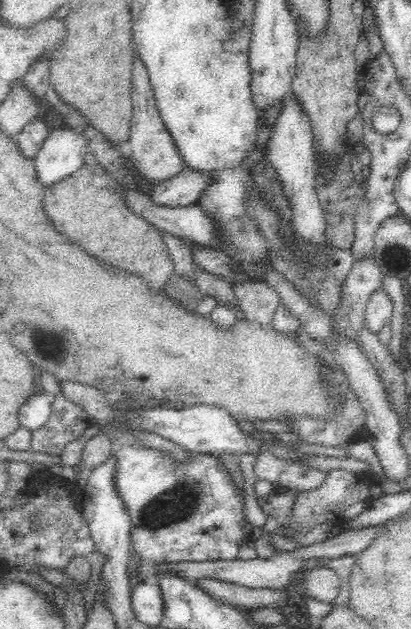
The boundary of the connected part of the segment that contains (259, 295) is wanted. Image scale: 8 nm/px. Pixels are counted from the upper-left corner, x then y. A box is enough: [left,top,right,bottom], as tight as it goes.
[230,282,280,324]

